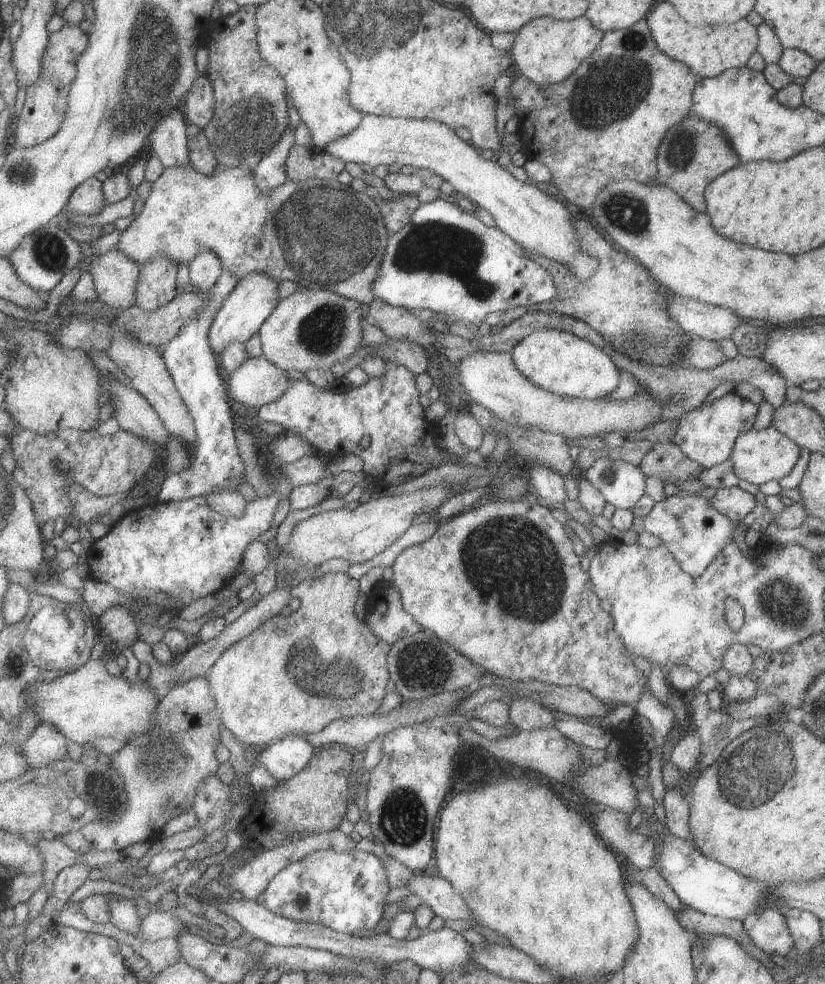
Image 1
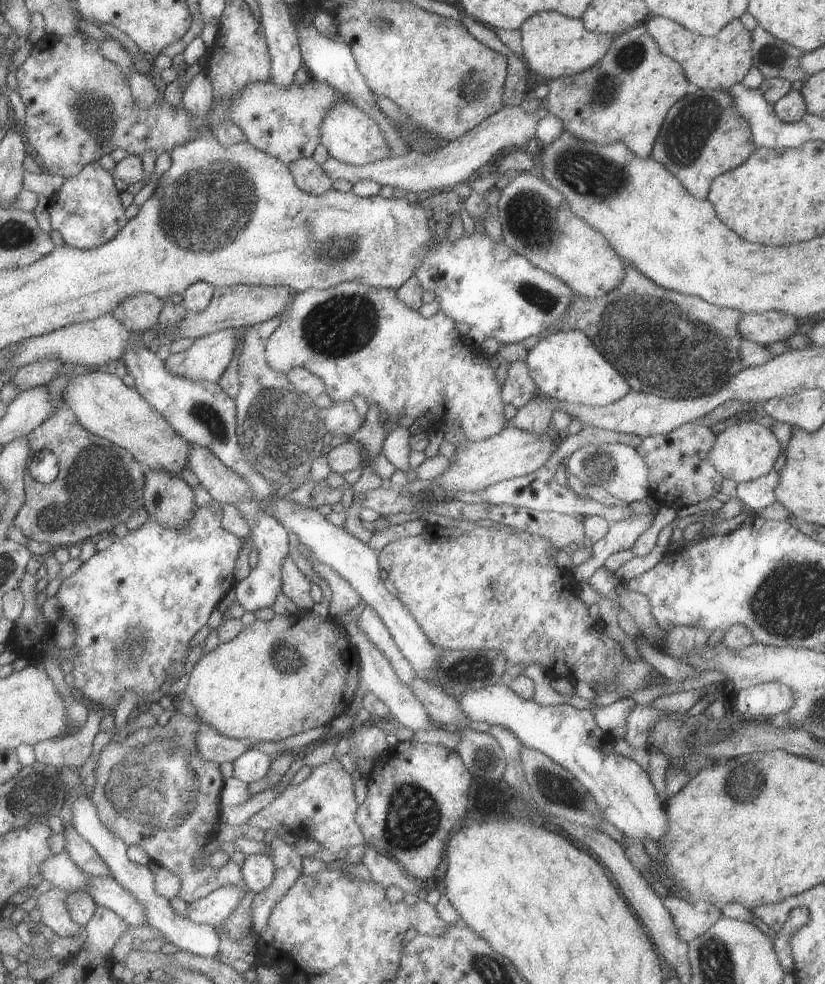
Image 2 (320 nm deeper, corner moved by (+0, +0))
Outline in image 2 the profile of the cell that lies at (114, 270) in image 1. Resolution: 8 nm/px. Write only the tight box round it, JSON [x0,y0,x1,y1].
[110,293,164,333]

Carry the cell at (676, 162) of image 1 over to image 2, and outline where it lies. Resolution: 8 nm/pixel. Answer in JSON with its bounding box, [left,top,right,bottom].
[650,89,754,198]

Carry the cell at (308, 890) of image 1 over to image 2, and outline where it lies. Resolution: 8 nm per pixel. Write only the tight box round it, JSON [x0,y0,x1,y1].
[240,854,273,894]

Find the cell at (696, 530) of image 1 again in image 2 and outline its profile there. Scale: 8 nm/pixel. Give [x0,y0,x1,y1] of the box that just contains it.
[474,465,630,525]

